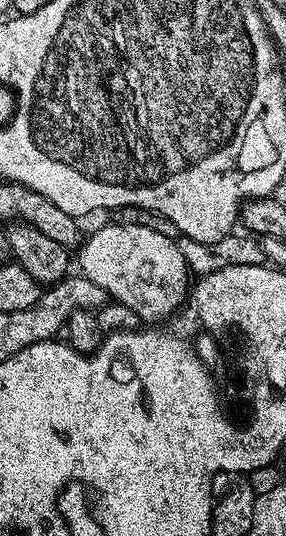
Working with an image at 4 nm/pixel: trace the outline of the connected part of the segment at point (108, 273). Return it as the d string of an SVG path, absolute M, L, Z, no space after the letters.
M111 223L82 240L77 251L82 278L101 285L116 303L129 305L140 320L167 319L189 299L193 275L178 242L143 223Z

